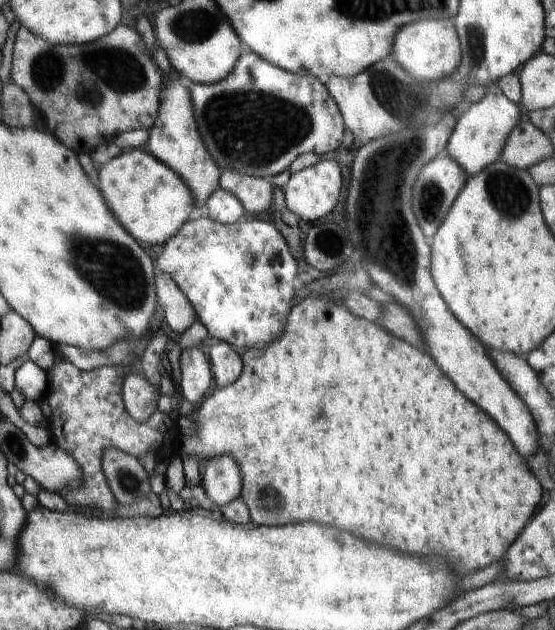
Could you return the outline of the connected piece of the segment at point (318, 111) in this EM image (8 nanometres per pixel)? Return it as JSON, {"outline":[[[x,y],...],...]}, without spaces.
{"outline":[[[245,50],[245,58],[241,58],[241,62],[237,62],[237,74],[233,74],[233,78],[225,78],[225,82],[219,82],[213,85],[206,84],[190,84],[191,96],[193,98],[193,108],[195,108],[195,118],[201,118],[201,124],[199,124],[199,130],[204,144],[207,146],[207,150],[211,152],[212,158],[217,164],[219,164],[221,170],[236,171],[243,175],[252,175],[255,177],[268,178],[269,176],[275,176],[283,170],[287,170],[289,164],[297,158],[305,154],[305,152],[313,152],[318,155],[327,154],[327,152],[333,152],[339,148],[341,140],[343,140],[343,112],[339,108],[336,100],[332,98],[331,92],[328,88],[320,82],[319,79],[314,78],[312,75],[297,75],[292,74],[291,71],[285,71],[281,67],[277,67],[276,64],[269,63],[268,60],[261,59],[259,55],[254,54],[251,50]]]}

